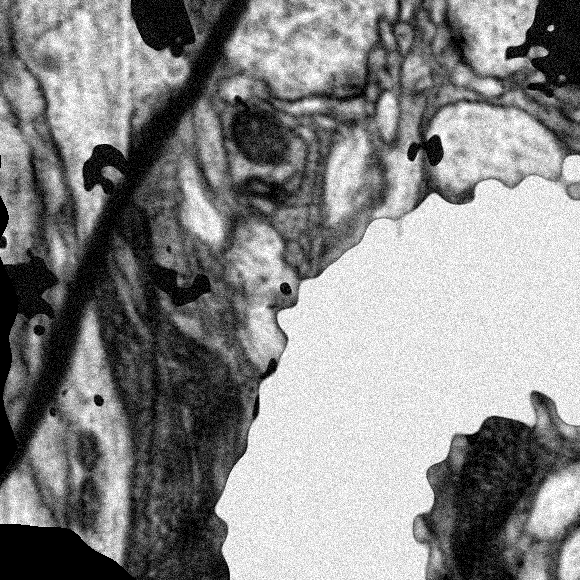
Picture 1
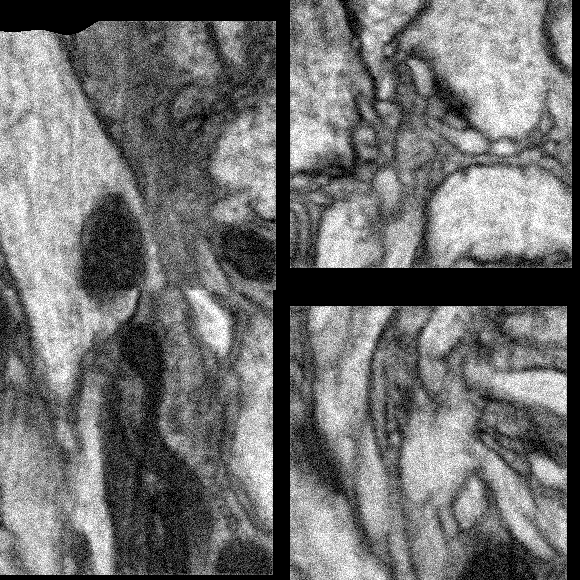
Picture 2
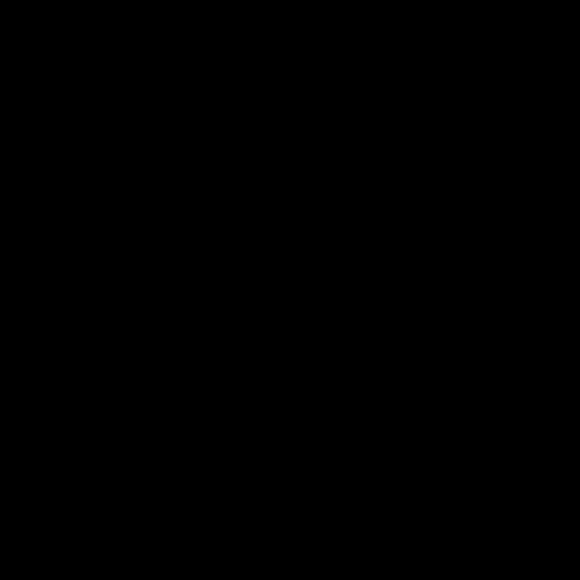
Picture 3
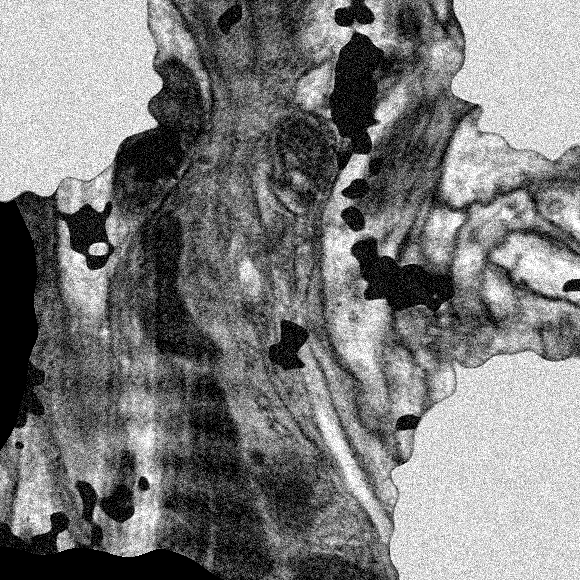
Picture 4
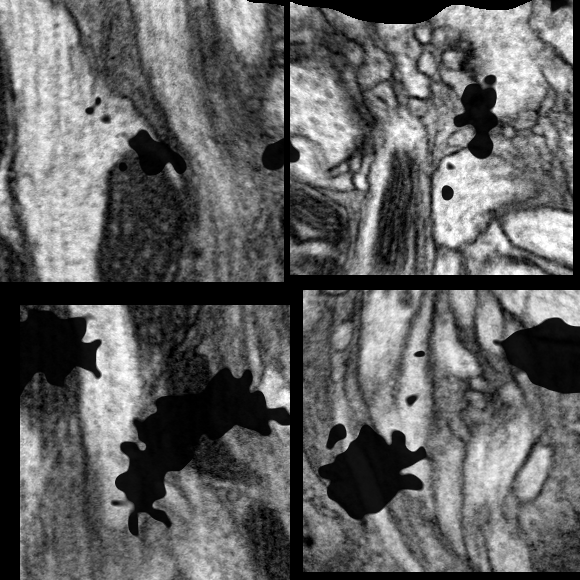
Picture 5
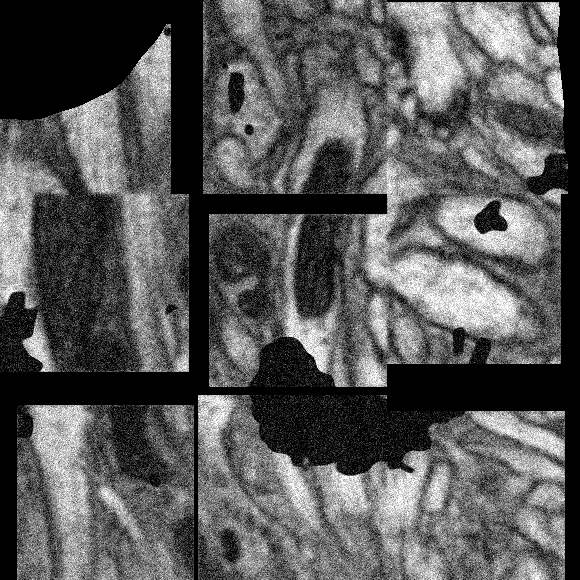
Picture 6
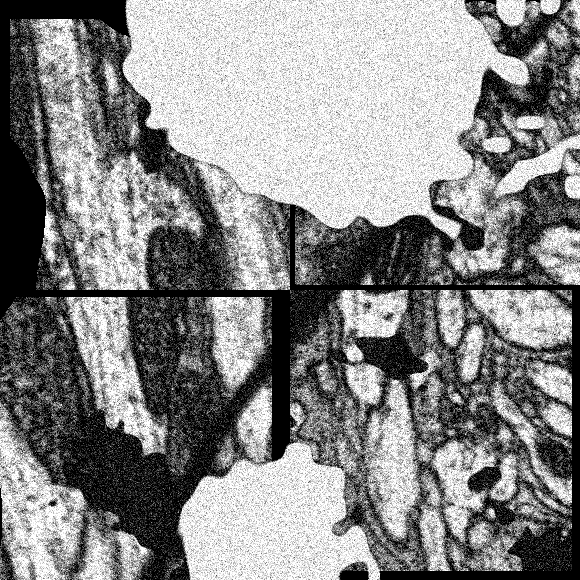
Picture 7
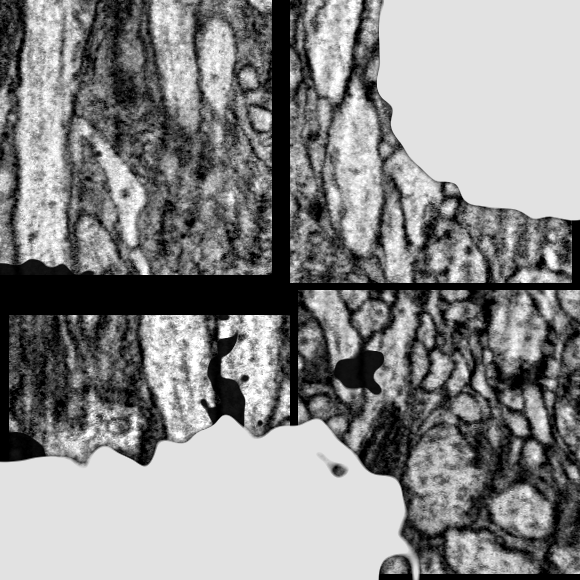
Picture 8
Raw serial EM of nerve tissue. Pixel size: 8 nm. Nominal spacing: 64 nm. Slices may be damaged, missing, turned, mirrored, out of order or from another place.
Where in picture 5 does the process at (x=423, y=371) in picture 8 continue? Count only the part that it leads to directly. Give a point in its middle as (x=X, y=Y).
(x=419, y=108)

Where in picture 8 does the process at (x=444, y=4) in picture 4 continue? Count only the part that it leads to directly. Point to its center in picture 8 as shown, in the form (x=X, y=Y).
(x=373, y=316)

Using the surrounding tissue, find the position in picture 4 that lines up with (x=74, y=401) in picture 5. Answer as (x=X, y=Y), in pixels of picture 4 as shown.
(x=56, y=288)

